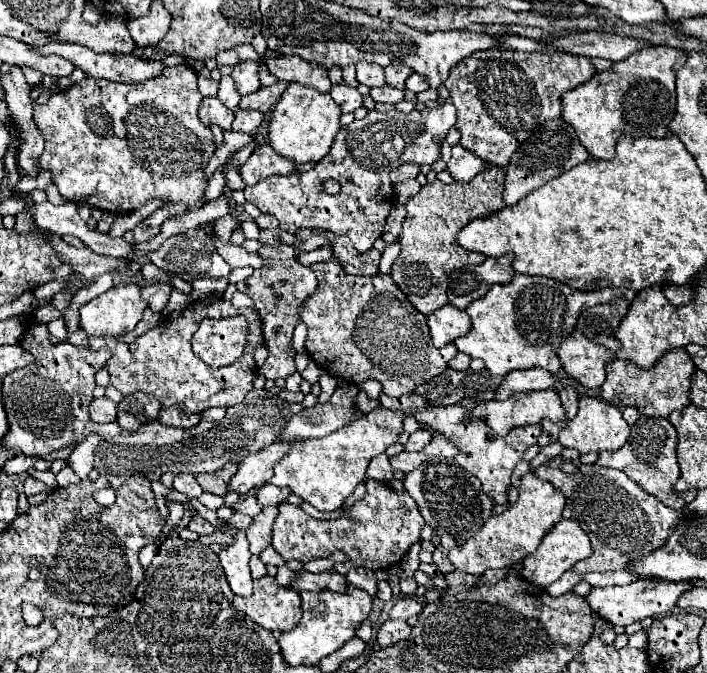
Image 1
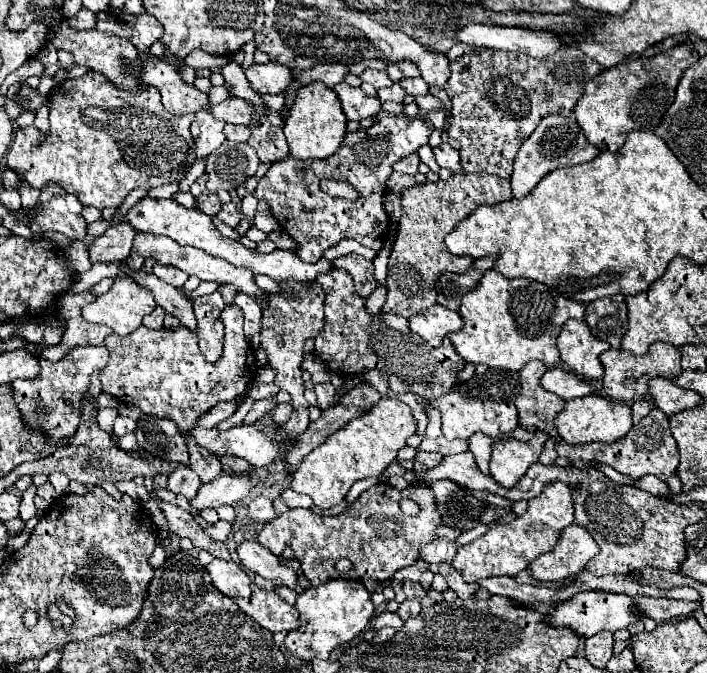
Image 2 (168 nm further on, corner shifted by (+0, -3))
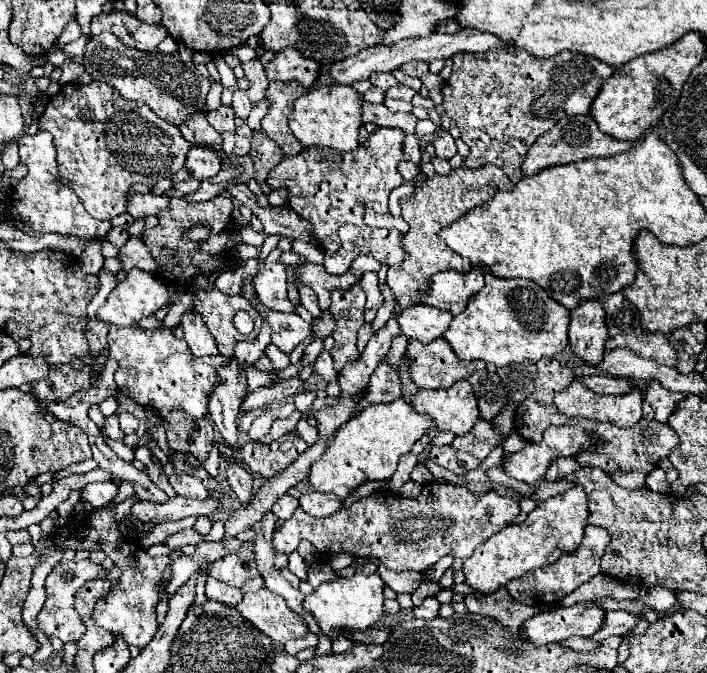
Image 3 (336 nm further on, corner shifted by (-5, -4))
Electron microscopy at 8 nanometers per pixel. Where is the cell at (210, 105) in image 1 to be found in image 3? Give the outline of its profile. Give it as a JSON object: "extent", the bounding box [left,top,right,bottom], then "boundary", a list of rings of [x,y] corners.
{"extent":[175,146,221,182],"boundary":[[[193,146],[187,154],[187,162],[185,162],[183,170],[179,170],[175,174],[175,182],[183,182],[189,178],[207,180],[207,178],[215,176],[219,170],[221,170],[219,152],[209,150],[205,146]]]}

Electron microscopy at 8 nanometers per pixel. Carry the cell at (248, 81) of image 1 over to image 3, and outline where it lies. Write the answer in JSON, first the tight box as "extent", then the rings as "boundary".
{"extent":[265,48,319,86],"boundary":[[[287,48],[275,54],[275,58],[265,66],[269,80],[291,82],[297,80],[303,86],[313,86],[319,76],[319,64],[303,56],[297,48]]]}

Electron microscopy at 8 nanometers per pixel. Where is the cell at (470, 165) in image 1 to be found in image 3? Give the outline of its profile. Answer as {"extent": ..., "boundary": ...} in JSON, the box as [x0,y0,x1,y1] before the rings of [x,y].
{"extent":[431,128,457,160],"boundary":[[[439,128],[437,132],[439,132],[439,136],[431,142],[431,144],[433,144],[433,148],[435,148],[435,152],[437,152],[437,156],[439,156],[439,158],[451,160],[451,158],[457,154],[455,140],[453,140],[451,132],[449,132],[449,130],[445,130],[445,128]]]}

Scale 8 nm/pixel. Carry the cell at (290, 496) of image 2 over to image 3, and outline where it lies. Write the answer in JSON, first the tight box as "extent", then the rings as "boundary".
{"extent":[299,492,343,518],"boundary":[[[309,492],[309,494],[303,494],[299,498],[301,502],[301,508],[315,516],[315,518],[325,518],[325,516],[331,516],[335,514],[337,510],[341,510],[343,502],[341,500],[335,500],[335,496],[327,496],[327,494],[319,494],[319,492]]]}

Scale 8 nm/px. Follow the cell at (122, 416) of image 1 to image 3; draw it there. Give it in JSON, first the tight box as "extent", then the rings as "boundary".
{"extent":[119,414,139,434],"boundary":[[[121,414],[119,416],[119,424],[121,424],[121,430],[125,434],[135,434],[137,426],[139,426],[139,420],[133,414]]]}

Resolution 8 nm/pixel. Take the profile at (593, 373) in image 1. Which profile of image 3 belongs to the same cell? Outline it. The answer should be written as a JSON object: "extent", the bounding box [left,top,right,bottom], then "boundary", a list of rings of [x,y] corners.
{"extent":[569,300,607,364],"boundary":[[[583,300],[569,314],[569,344],[573,352],[587,364],[597,364],[603,360],[607,324],[605,310],[597,300]]]}

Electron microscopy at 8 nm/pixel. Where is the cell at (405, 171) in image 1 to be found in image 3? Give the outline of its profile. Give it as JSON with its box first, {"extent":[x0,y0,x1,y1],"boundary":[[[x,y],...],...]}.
{"extent":[403,134,421,164],"boundary":[[[413,134],[405,136],[405,140],[403,140],[403,158],[405,158],[405,160],[409,160],[409,162],[415,162],[415,164],[419,164],[419,162],[421,162],[419,140],[417,140]]]}

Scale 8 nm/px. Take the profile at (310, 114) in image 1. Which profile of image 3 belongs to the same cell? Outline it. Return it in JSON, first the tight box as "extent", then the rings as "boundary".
{"extent":[289,84,363,152],"boundary":[[[335,84],[313,88],[295,100],[293,112],[289,116],[289,128],[305,148],[323,146],[337,152],[351,152],[359,146],[359,128],[363,126],[361,106],[363,96],[353,86]]]}

